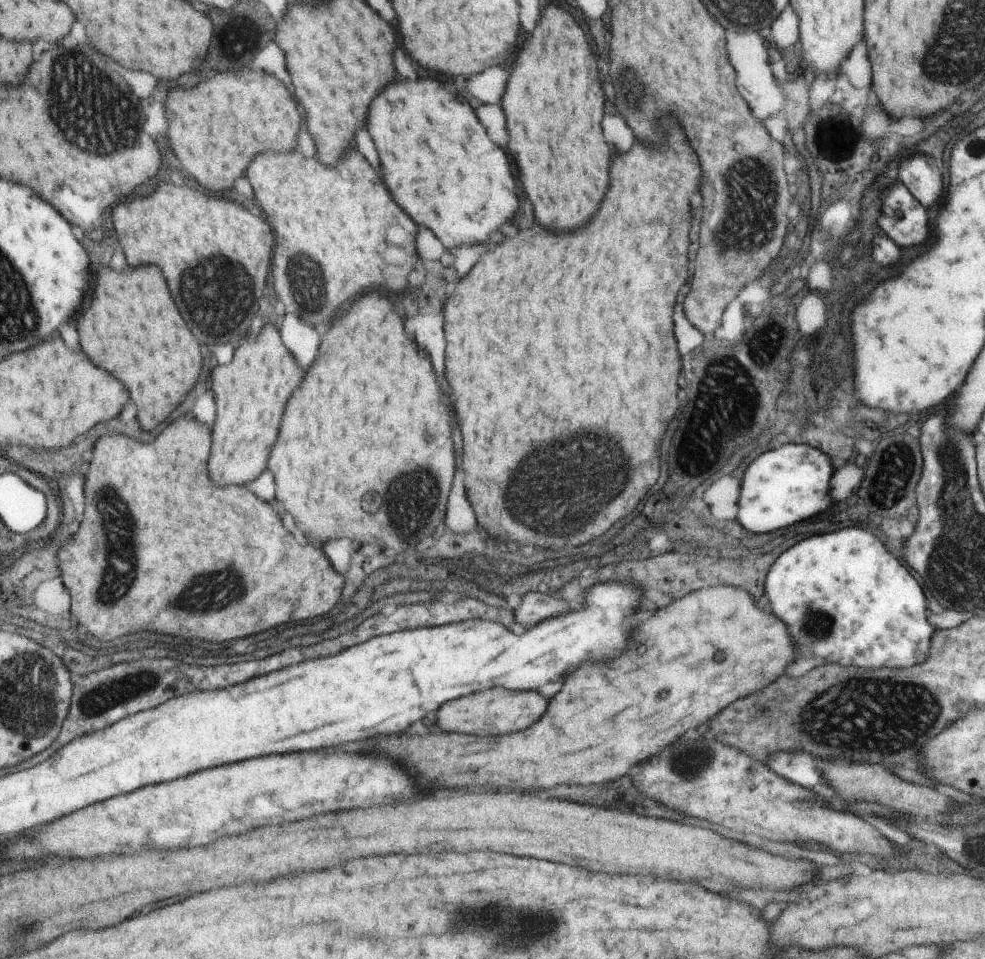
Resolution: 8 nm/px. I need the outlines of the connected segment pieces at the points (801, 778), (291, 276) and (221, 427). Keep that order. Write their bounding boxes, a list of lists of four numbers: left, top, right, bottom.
[[766,750,834,798],[248,150,418,328],[212,328,306,488]]

